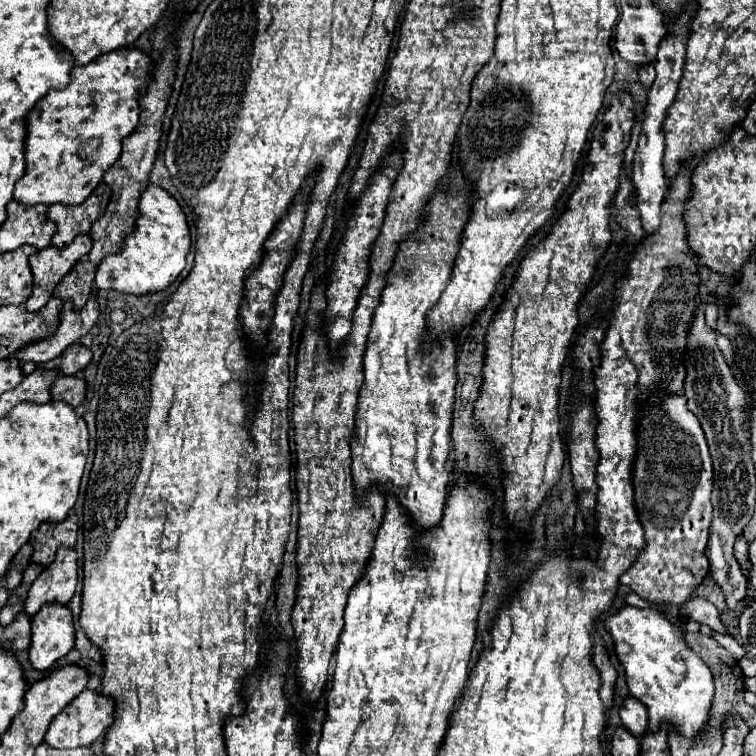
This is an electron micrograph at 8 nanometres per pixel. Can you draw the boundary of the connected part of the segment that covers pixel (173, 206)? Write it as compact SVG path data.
M148 185L138 203L136 227L126 235L122 249L108 259L102 259L96 271L94 285L98 289L116 289L124 293L150 293L162 291L176 281L180 271L186 267L186 255L190 251L190 231L186 215L178 201L162 187Z

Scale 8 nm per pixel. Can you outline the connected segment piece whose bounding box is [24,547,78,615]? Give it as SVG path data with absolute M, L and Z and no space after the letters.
M60 547L50 567L44 567L32 583L24 611L34 615L44 603L68 603L78 585L78 553L70 547Z

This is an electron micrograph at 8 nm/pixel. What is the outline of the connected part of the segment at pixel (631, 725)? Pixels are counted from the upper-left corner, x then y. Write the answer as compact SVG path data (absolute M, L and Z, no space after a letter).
M628 697L624 701L624 705L620 707L620 719L622 719L622 725L632 733L636 735L638 739L644 737L644 733L648 731L648 711L646 707L634 699L634 697Z

